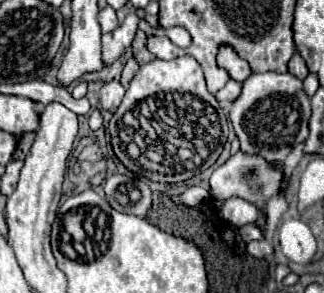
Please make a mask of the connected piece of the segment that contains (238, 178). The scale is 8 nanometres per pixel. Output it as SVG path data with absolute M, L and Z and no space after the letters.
M237 152L211 174L211 196L215 196L217 200L239 196L255 204L265 204L273 194L277 194L283 188L285 188L283 174L277 168L269 166L261 156L253 156L253 154Z

